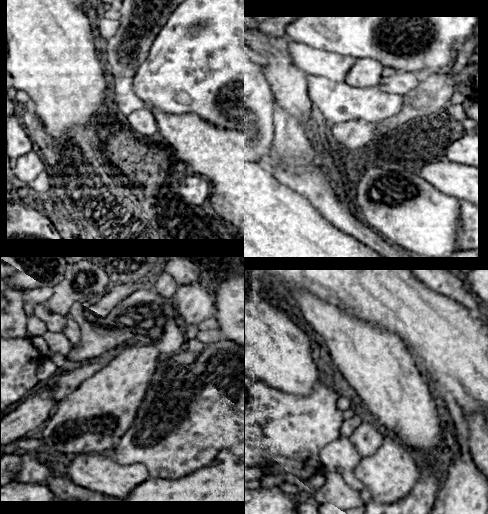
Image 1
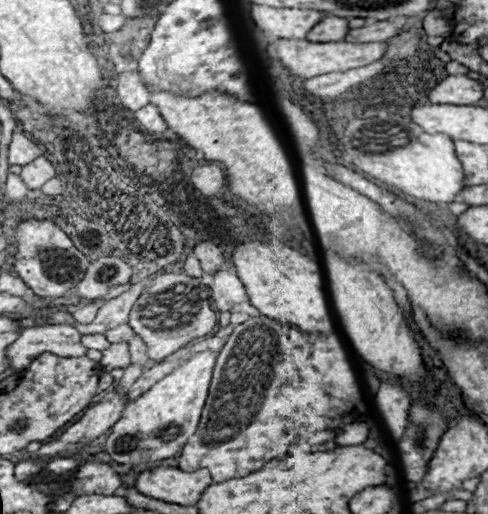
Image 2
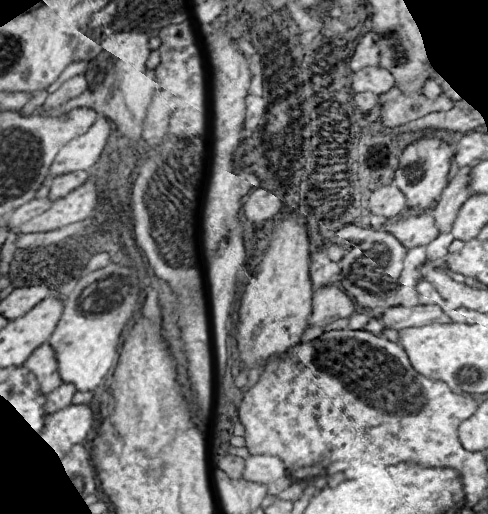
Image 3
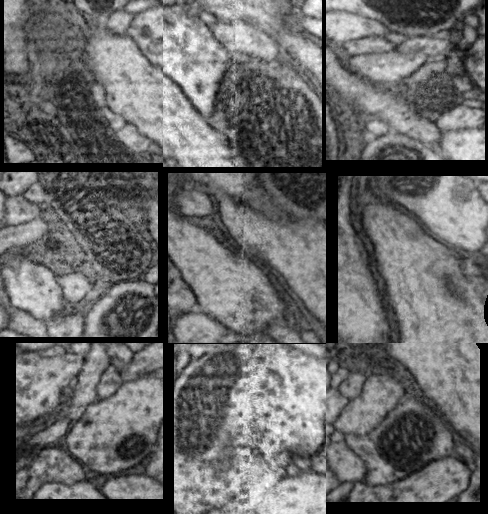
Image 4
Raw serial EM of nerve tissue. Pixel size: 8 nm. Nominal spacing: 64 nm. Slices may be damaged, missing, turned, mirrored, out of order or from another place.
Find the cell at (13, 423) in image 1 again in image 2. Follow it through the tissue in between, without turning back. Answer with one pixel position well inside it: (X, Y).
(104, 416)

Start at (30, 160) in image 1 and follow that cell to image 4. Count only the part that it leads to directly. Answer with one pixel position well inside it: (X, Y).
(15, 180)

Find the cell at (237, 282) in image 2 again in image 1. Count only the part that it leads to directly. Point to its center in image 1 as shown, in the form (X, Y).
(193, 303)

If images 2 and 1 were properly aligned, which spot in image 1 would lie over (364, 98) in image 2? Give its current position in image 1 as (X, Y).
(389, 149)

